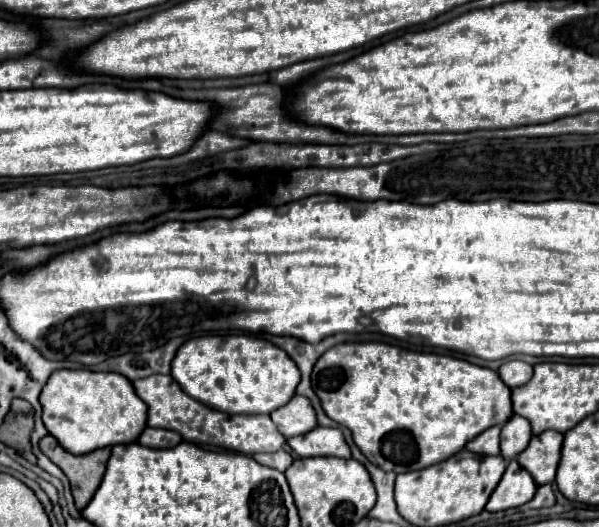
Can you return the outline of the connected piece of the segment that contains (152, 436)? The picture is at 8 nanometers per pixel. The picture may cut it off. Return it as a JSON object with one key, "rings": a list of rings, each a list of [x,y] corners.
{"rings":[[[145,428],[143,434],[139,436],[139,444],[149,446],[149,448],[173,448],[179,442],[183,442],[181,434],[165,428]]]}

